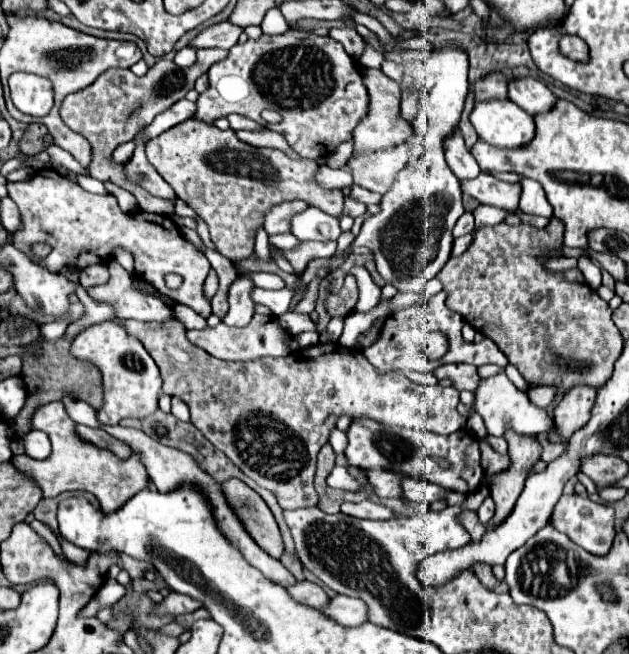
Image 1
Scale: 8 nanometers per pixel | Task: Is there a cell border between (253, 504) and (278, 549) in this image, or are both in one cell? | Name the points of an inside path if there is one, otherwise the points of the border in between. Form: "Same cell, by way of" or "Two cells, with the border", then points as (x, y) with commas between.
Same cell, by way of (263, 511)

